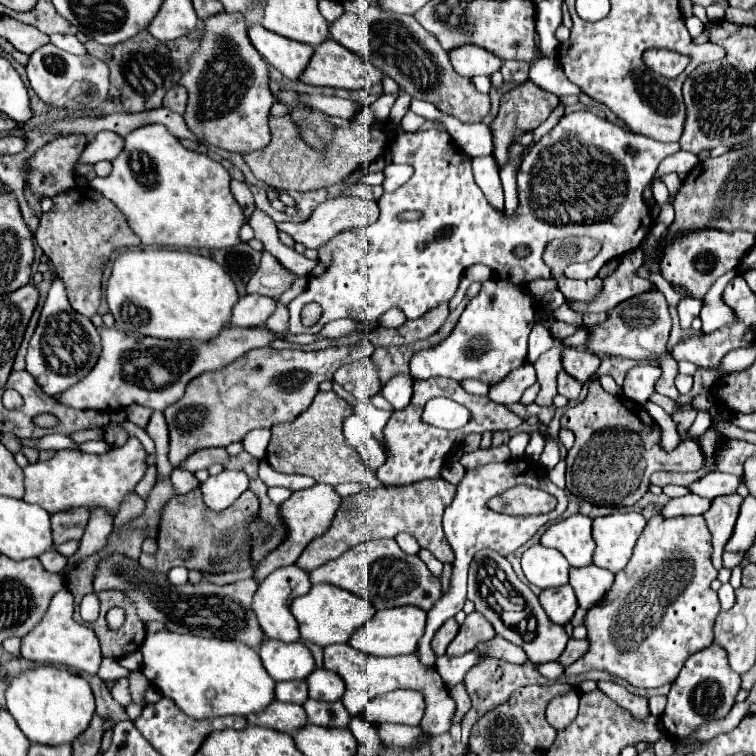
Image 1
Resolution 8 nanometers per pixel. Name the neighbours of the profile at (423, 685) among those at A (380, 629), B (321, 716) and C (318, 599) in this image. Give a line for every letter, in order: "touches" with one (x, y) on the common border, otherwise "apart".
A: touches (378, 655)
B: touches (346, 708)
C: touches (335, 643)

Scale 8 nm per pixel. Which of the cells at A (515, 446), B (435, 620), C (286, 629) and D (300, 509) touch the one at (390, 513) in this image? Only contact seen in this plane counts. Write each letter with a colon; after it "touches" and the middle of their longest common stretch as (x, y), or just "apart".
A: apart
B: touches (443, 529)
C: touches (301, 568)
D: touches (320, 534)

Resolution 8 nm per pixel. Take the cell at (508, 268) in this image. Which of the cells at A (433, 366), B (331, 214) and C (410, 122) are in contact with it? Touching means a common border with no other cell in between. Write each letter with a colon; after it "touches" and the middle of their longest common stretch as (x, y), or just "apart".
A: touches (508, 282)
B: touches (354, 227)
C: touches (414, 131)

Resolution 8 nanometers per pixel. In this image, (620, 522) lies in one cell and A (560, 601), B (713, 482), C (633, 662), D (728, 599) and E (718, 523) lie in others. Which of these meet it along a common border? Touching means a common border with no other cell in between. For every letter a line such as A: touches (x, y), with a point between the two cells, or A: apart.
A: apart
B: apart
C: touches (633, 549)
D: apart
E: apart

